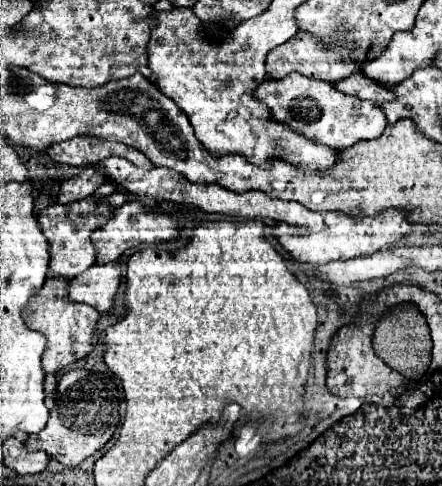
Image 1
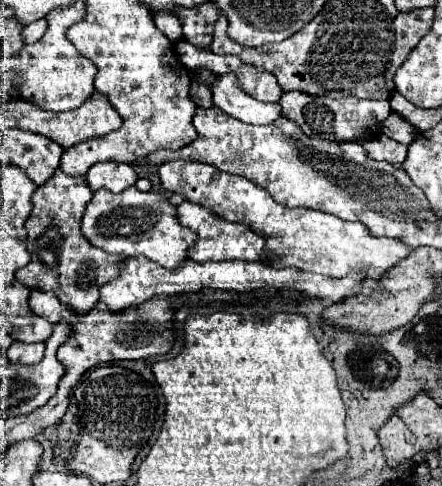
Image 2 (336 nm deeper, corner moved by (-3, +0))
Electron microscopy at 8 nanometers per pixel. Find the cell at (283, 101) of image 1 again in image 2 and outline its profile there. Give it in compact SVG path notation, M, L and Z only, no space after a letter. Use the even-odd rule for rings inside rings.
M299 91L283 93L281 97L283 117L297 123L299 129L305 135L315 135L327 141L353 141L355 137L375 137L379 133L379 123L383 123L389 113L389 101L365 101L357 97L345 97L345 99L331 99L331 97L311 97Z

